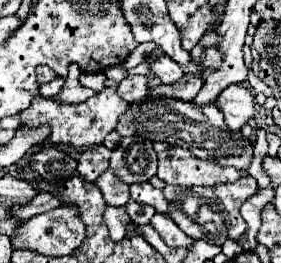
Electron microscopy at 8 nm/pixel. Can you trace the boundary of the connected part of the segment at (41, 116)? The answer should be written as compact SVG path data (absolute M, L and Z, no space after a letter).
M105 88L101 92L97 92L95 96L91 96L85 102L79 104L65 104L65 102L57 102L55 98L43 98L43 96L35 96L31 106L27 110L23 110L19 114L21 118L21 130L31 130L31 128L43 128L49 124L51 134L49 134L49 142L53 144L67 144L73 148L91 148L97 144L103 144L105 136L115 130L119 116L123 114L123 110L127 110L129 102L125 102L115 90Z

